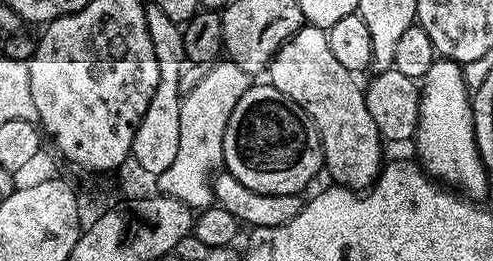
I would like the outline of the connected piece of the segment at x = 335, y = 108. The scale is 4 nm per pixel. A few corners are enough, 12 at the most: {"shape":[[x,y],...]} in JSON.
{"shape":[[299,28],[271,86],[317,130],[330,180],[358,193],[383,140],[326,28]]}

